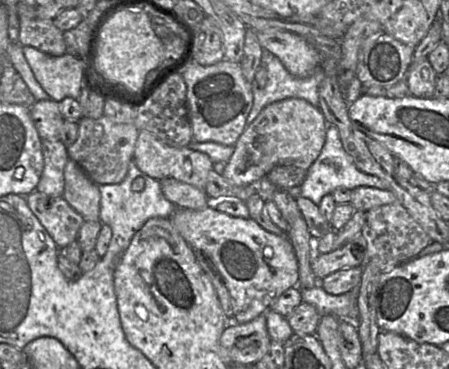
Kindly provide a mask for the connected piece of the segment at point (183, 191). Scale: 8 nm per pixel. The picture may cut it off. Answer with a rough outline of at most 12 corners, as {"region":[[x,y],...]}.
{"region":[[174,178],[160,184],[178,208],[200,210],[213,204],[205,191]]}

